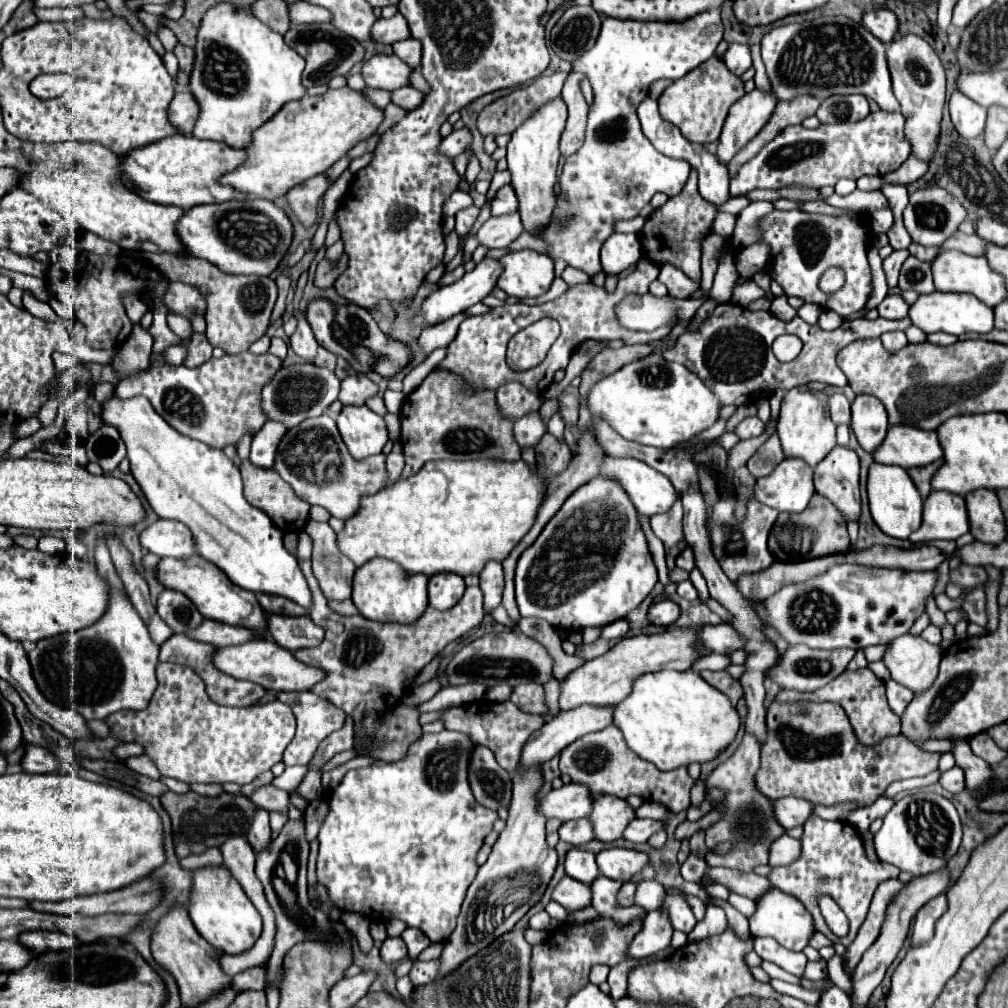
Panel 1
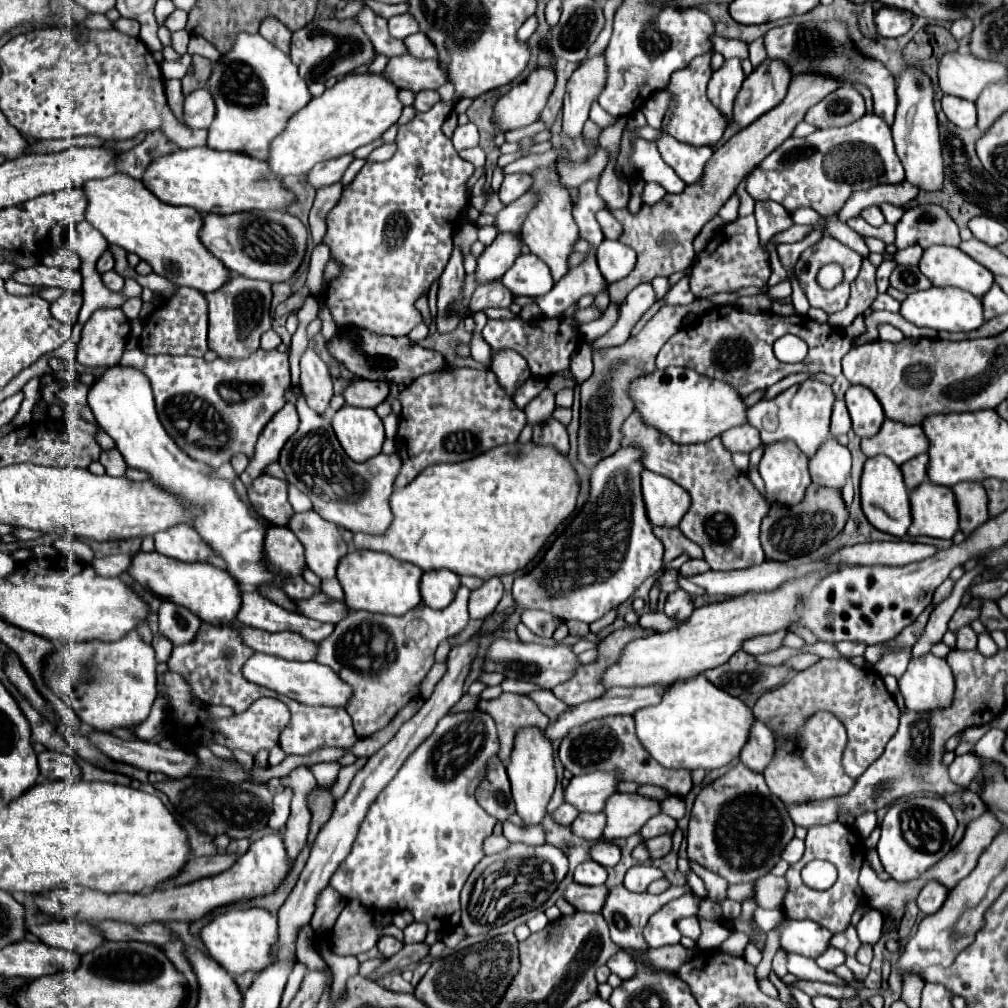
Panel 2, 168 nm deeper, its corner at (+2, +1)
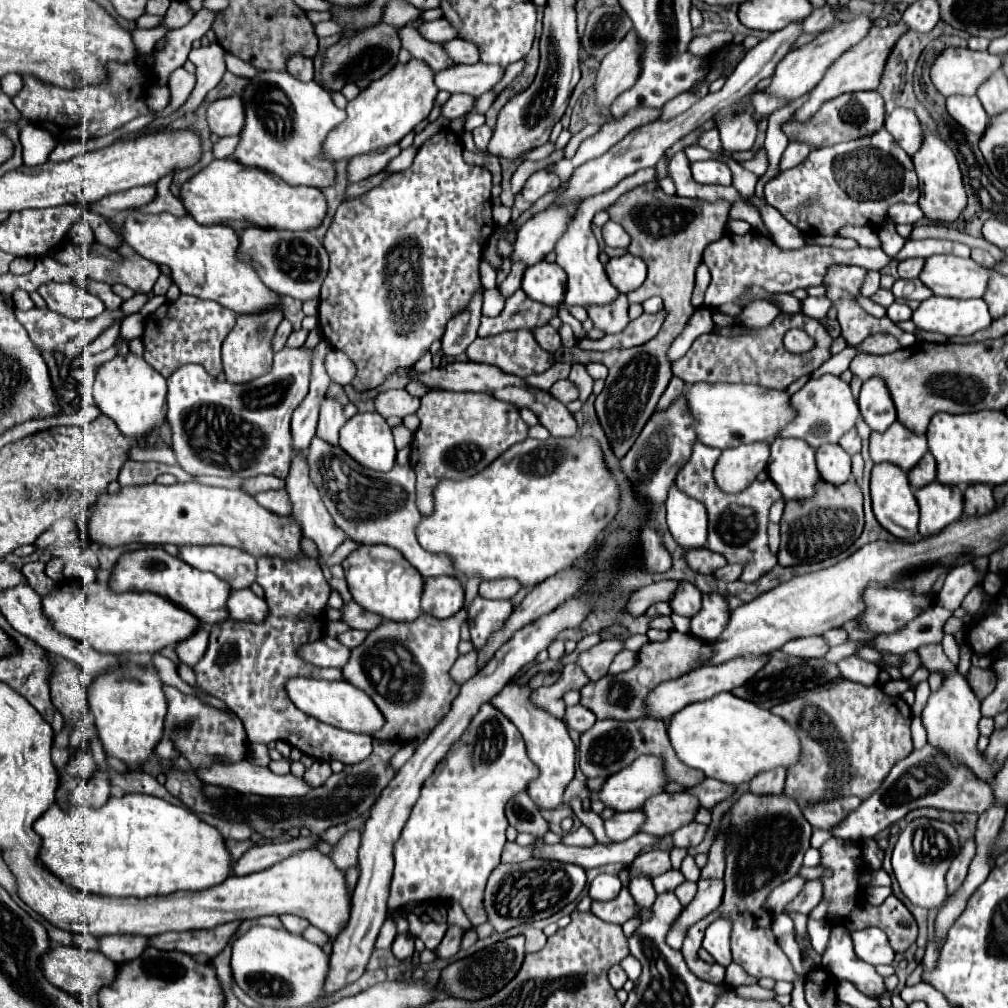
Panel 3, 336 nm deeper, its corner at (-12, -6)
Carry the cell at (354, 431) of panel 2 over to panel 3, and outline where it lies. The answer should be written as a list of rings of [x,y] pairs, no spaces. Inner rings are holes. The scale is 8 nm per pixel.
[[[357,413],[341,427],[341,449],[359,465],[375,471],[391,471],[395,445],[391,427],[379,413]]]

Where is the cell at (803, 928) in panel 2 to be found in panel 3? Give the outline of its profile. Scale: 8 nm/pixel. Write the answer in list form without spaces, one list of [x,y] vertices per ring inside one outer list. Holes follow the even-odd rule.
[[[841,925],[831,929],[831,941],[823,953],[823,965],[839,981],[853,983],[867,997],[881,997],[887,991],[883,977],[875,967],[859,961],[851,951],[851,939],[847,939],[847,929]]]

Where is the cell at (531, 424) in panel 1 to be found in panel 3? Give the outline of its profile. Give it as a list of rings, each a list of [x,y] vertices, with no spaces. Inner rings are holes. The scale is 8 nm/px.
[[[561,379],[557,381],[551,389],[551,395],[555,395],[561,403],[569,403],[569,401],[575,401],[579,397],[579,389],[575,383],[571,383],[569,379]]]

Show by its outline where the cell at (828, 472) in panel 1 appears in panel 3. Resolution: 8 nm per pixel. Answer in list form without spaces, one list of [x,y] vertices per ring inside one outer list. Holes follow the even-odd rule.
[[[827,443],[817,449],[817,469],[821,477],[833,485],[851,479],[851,457],[837,443]]]

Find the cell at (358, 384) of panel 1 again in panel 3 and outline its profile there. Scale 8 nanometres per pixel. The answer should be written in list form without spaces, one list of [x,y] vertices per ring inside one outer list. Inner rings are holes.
[[[395,389],[395,391],[385,391],[375,399],[375,409],[379,411],[379,415],[383,415],[385,419],[395,415],[395,417],[407,417],[417,413],[419,409],[419,399],[409,395],[405,389]]]

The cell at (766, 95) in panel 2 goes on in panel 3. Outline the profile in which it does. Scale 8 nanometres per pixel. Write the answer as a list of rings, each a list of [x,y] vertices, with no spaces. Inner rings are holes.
[[[859,13],[859,15],[855,15],[855,19],[845,21],[845,23],[835,23],[829,31],[819,33],[813,41],[809,41],[809,43],[805,43],[805,45],[793,49],[793,51],[777,65],[777,71],[775,71],[775,75],[771,77],[771,85],[769,85],[767,93],[785,99],[787,105],[793,103],[797,97],[801,97],[801,95],[805,95],[807,91],[811,91],[811,89],[823,79],[825,71],[827,71],[849,47],[857,45],[857,43],[869,33],[871,25],[873,25],[873,21],[869,19],[869,15]]]

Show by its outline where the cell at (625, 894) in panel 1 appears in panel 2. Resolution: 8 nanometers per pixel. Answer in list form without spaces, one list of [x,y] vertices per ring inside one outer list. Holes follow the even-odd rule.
[[[635,864],[633,868],[627,870],[625,878],[629,892],[645,892],[653,880],[663,878],[663,872],[651,864]]]

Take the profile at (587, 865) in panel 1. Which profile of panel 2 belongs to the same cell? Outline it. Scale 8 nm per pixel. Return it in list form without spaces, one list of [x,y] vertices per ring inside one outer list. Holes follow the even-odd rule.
[[[585,860],[585,862],[581,862],[581,864],[575,868],[573,878],[575,878],[577,884],[599,886],[599,884],[605,884],[605,880],[607,880],[607,870],[601,868],[601,864],[597,864],[597,862],[593,862],[593,860]]]

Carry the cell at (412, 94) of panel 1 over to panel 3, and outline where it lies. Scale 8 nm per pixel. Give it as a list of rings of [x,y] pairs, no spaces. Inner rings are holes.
[[[455,93],[451,95],[451,99],[443,105],[443,117],[445,119],[457,119],[463,117],[465,113],[473,111],[475,107],[475,97],[473,95],[465,95],[465,93]]]

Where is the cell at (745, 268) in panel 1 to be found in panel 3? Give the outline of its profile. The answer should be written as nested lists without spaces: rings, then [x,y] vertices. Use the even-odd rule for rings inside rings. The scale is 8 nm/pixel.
[[[897,203],[889,209],[889,219],[897,225],[897,223],[909,223],[915,225],[919,219],[923,217],[923,211],[919,209],[919,205],[909,205],[909,203]]]

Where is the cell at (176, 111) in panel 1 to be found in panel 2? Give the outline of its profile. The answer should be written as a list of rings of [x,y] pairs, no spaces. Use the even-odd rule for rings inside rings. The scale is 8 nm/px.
[[[195,90],[185,96],[183,102],[183,118],[189,128],[209,128],[213,122],[213,98],[207,90]]]

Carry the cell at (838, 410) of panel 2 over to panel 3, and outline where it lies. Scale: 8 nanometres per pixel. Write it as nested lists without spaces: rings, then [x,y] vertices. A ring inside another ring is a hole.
[[[851,429],[847,435],[843,435],[843,439],[839,439],[839,445],[849,453],[855,455],[861,451],[861,439],[857,435],[857,429]]]

